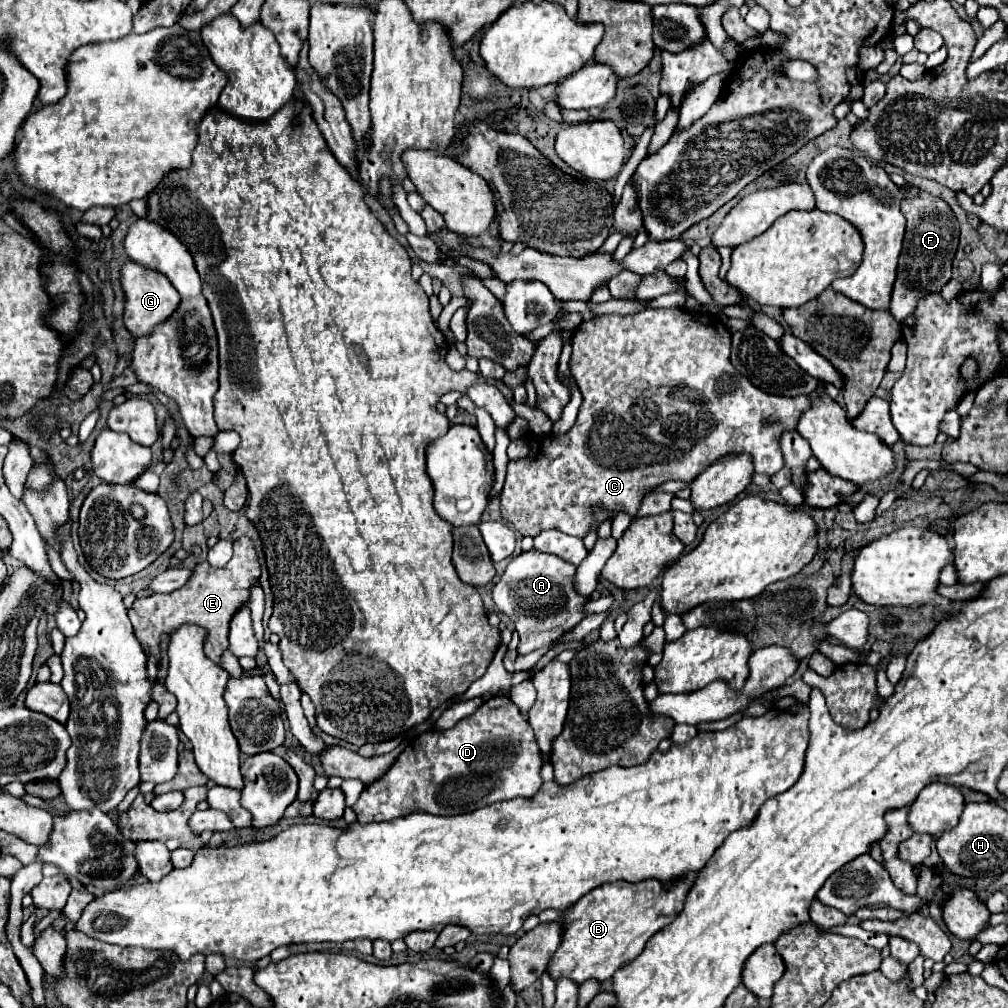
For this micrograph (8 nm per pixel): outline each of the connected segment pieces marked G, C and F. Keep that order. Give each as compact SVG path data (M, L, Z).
M128 261L122 265L120 269L120 285L124 289L124 325L126 329L134 335L150 335L152 329L166 321L174 309L180 303L180 295L178 291L174 291L174 285L170 283L170 279L166 279L166 275L160 275L160 271L150 271L150 267L142 267L140 263Z
M682 307L646 309L636 315L600 315L574 331L570 373L580 387L582 405L578 419L564 435L548 433L542 439L526 435L528 455L510 461L500 495L500 511L524 537L558 529L584 539L594 525L594 507L610 511L612 521L620 511L632 519L642 499L658 485L680 479L696 479L710 463L730 453L750 453L756 473L774 475L784 467L780 431L796 429L798 417L810 407L808 397L768 395L754 387L730 363L730 333L710 313L692 313Z
M922 189L914 197L906 197L902 201L902 213L908 223L898 263L898 277L890 299L890 313L894 315L896 321L904 321L910 315L910 311L914 311L916 301L920 297L928 293L938 293L950 281L952 259L960 235L960 225L948 203Z

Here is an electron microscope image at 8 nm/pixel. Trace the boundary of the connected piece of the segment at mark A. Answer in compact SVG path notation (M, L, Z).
M536 549L524 551L518 557L512 557L504 575L494 585L492 597L502 613L514 619L516 631L520 635L518 653L530 653L544 645L550 645L554 639L560 639L566 631L576 627L584 617L586 597L578 595L572 577L576 567L558 559L550 553L540 553Z

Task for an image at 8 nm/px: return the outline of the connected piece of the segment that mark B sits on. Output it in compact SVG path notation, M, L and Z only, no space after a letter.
M688 873L686 879L678 881L672 889L664 889L660 881L650 879L640 883L606 883L590 891L590 895L584 895L570 911L562 913L562 941L546 973L554 981L568 977L574 983L610 979L622 965L634 961L646 941L682 911L684 897L696 875L698 873Z

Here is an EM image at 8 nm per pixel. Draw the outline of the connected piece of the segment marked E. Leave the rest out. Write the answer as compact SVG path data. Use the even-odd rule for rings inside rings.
M240 537L234 543L234 557L230 559L228 565L216 569L212 565L198 563L184 587L178 591L166 593L166 595L150 595L136 599L132 609L128 611L128 617L134 627L134 635L138 641L146 647L152 649L156 657L160 657L158 643L162 633L172 633L176 631L182 623L196 623L208 631L208 639L204 643L206 655L220 665L222 653L228 649L228 631L230 631L230 619L236 615L236 611L250 601L250 589L258 583L260 579L260 561L258 553L254 549L254 543L250 537Z

